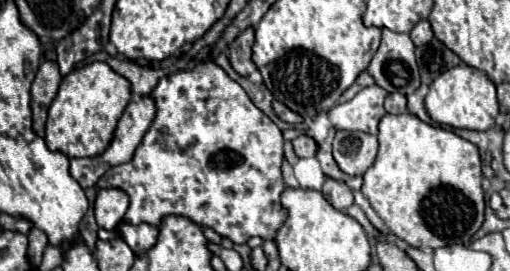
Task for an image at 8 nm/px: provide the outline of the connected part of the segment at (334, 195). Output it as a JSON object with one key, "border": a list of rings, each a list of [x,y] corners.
{"border":[[[332,177],[326,179],[324,187],[322,187],[322,195],[330,201],[330,205],[334,205],[336,209],[348,209],[352,203],[354,203],[354,197],[352,197],[352,191],[346,183],[342,181],[336,181]]]}

